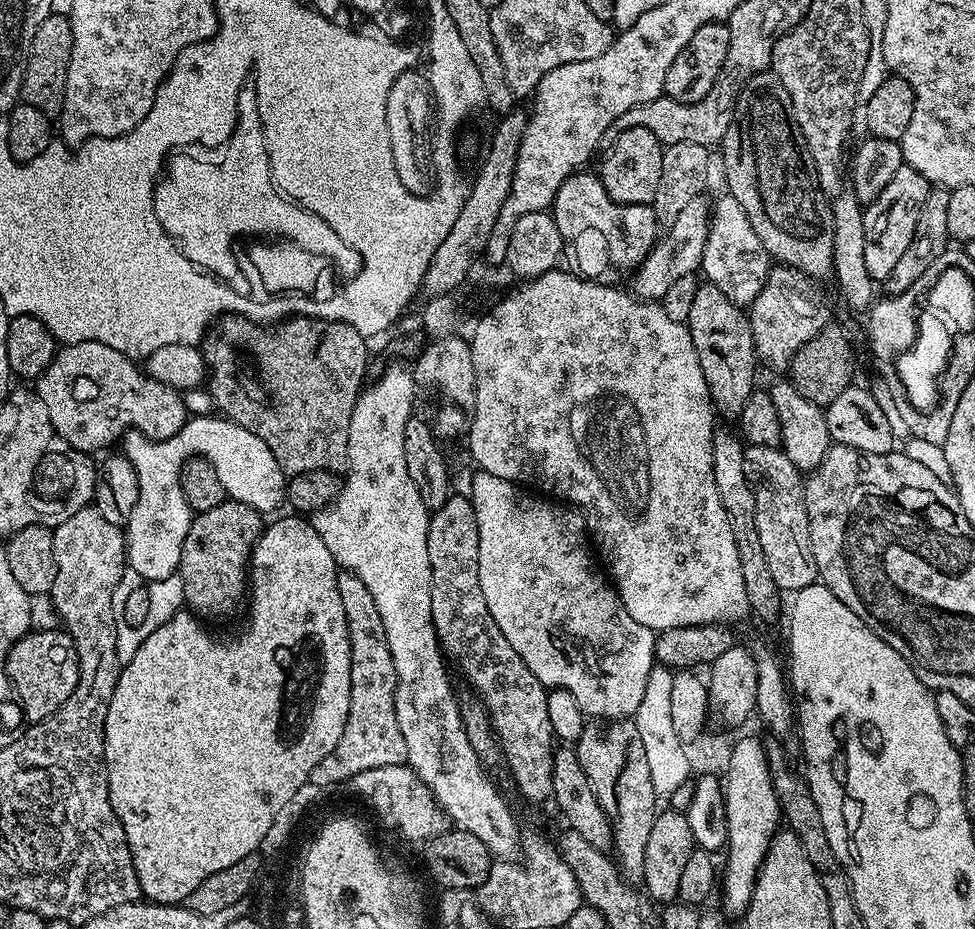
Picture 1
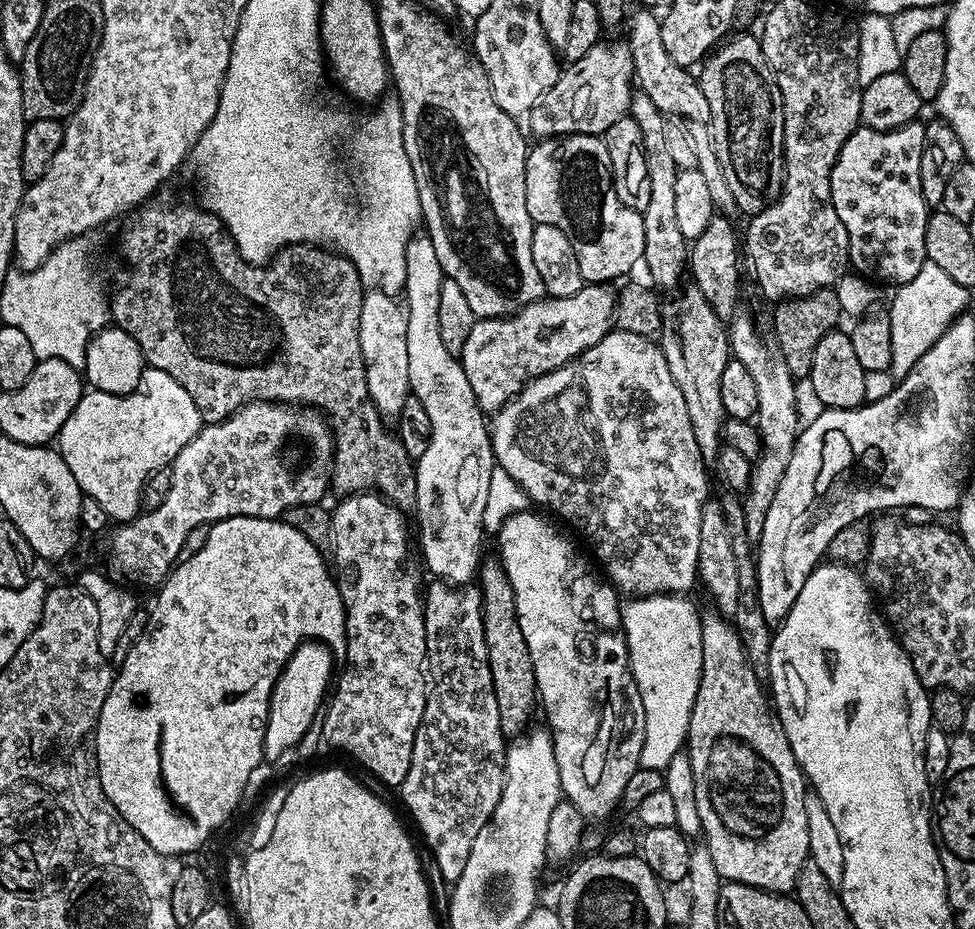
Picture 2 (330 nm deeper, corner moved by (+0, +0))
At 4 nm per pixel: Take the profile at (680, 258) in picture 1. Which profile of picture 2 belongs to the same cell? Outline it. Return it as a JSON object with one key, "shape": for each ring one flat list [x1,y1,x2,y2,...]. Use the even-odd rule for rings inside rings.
{"shape":[[585,283,578,294,569,296,548,296,536,300,530,306,518,310,512,316,495,316,477,319,475,326,466,338,466,346,458,354,462,370,466,370,466,379,470,381,470,390,474,390,478,406,485,414,495,414,523,390,534,378,547,372,558,370,581,356,590,346,602,342,607,332,613,331,616,314,617,293,611,292,608,284]]}

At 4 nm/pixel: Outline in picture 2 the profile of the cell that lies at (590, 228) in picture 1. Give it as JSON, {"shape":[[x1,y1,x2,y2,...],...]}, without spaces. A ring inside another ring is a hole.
{"shape":[[550,136,529,147,526,158,526,210,530,210,533,225,558,226,558,230,570,238,578,258,578,270,582,270,582,278,589,284,613,282,643,261,646,242,643,215,618,202,618,194,612,185,610,154,606,154,606,146,599,136]]}

